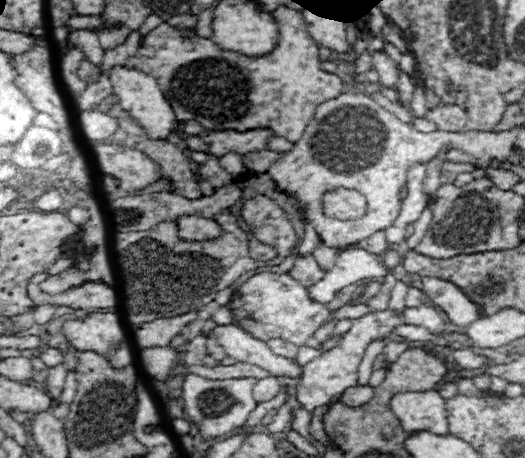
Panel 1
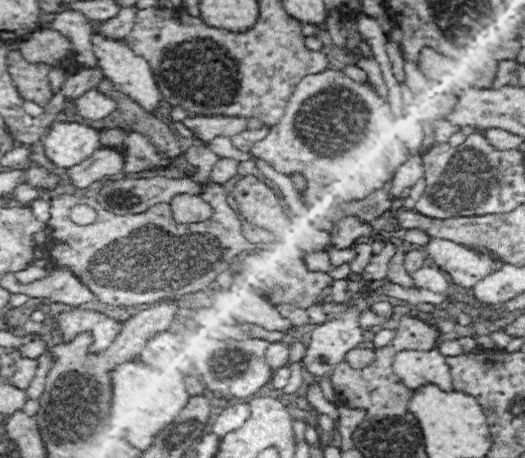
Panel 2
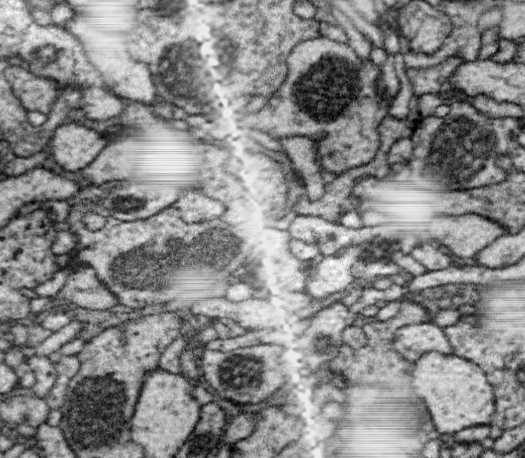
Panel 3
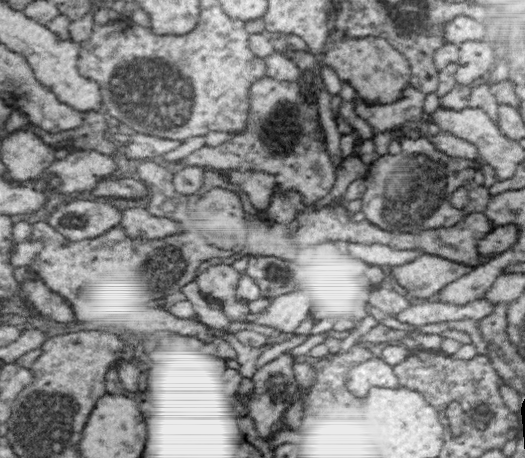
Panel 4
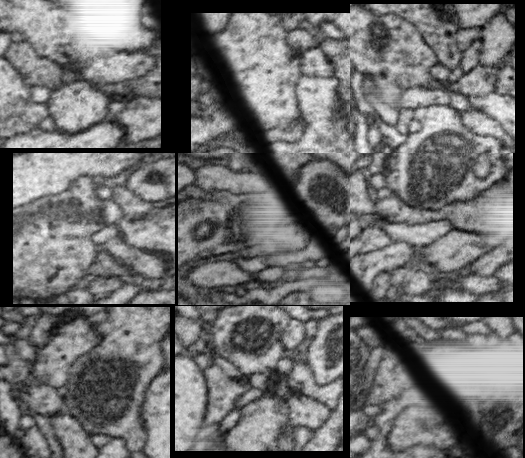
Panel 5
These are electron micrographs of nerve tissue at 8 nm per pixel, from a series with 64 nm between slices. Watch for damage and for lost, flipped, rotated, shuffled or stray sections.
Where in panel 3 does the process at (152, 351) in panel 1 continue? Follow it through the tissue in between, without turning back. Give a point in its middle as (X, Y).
(171, 360)

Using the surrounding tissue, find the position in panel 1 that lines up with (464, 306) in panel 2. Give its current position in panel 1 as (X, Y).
(462, 345)

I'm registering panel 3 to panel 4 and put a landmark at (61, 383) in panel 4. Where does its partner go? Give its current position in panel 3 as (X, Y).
(115, 368)

